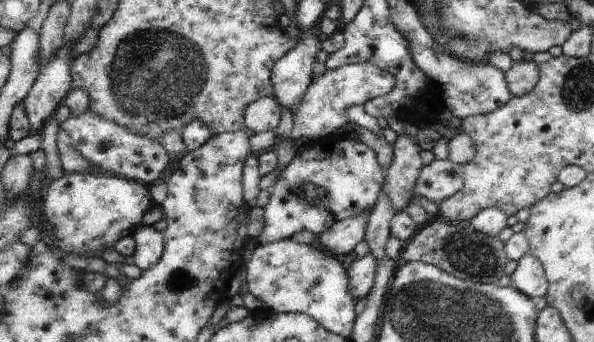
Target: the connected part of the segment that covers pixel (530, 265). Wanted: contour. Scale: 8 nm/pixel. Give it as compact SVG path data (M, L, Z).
M527 254L518 262L517 268L510 278L511 286L534 300L539 297L545 298L549 290L545 268L543 268L541 261L531 254Z

